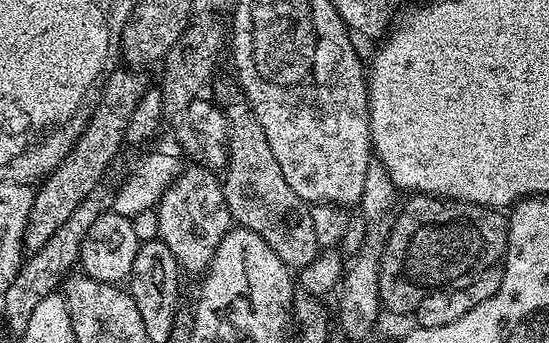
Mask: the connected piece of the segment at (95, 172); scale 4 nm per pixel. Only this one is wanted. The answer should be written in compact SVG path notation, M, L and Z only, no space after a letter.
M111 70L106 76L96 109L86 122L86 127L82 130L76 145L72 145L64 161L60 161L60 165L56 165L56 169L41 180L40 186L35 190L32 213L28 213L28 225L22 237L22 246L27 252L38 251L42 245L47 244L52 233L56 232L56 229L60 228L60 225L75 212L76 207L94 189L99 188L102 174L109 169L110 162L121 149L122 143L127 142L128 117L132 117L132 109L136 107L136 101L140 101L140 97L146 92L148 80L142 76L145 74L141 70L118 70Z

